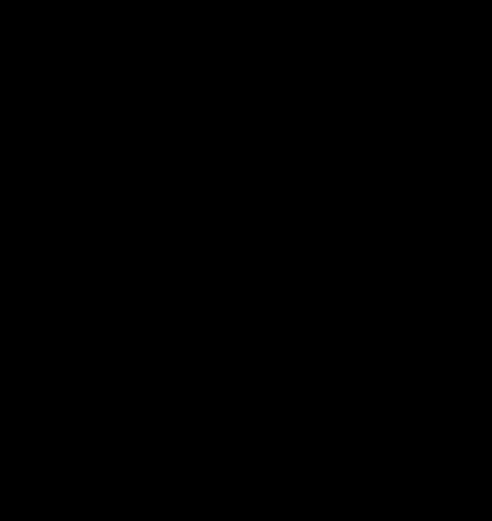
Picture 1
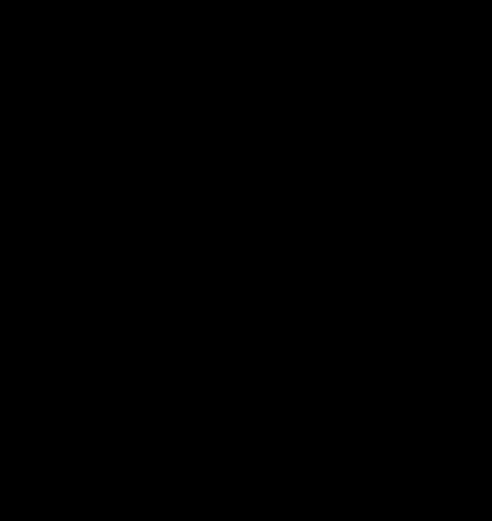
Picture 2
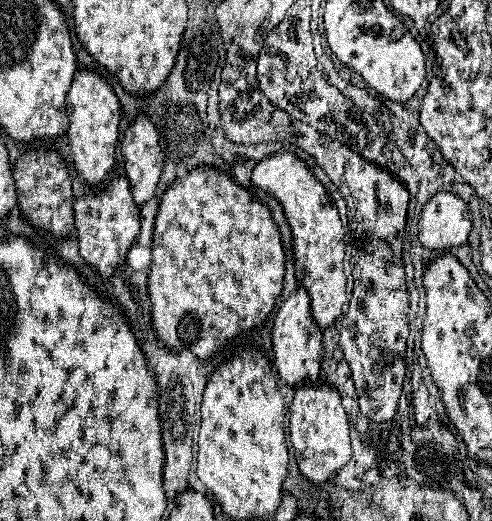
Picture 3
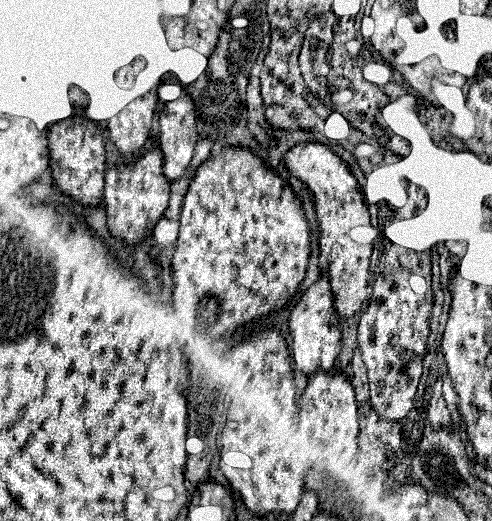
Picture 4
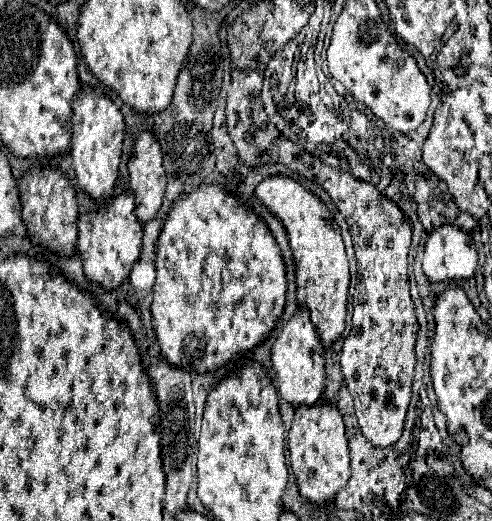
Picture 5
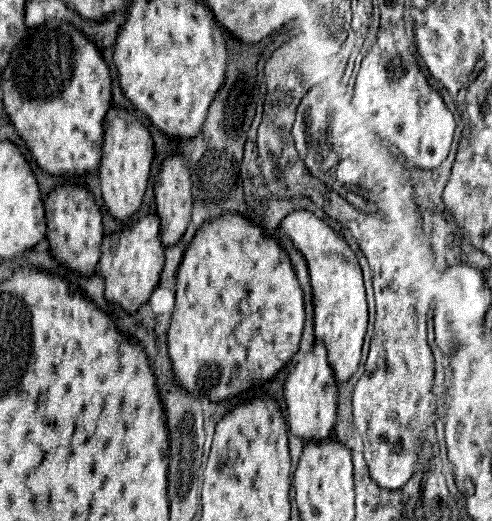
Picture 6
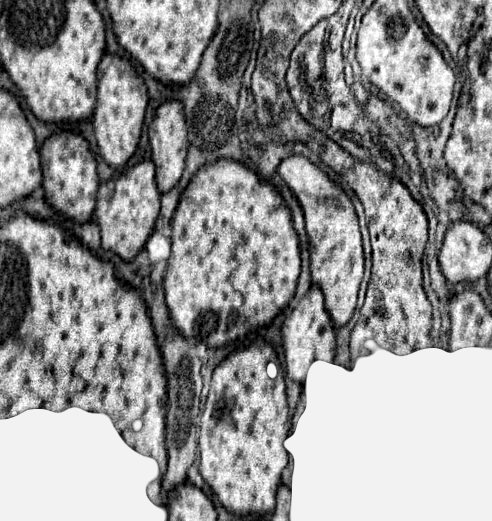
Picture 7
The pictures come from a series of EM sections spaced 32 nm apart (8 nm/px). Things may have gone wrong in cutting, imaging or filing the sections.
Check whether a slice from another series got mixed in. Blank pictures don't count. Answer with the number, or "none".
none

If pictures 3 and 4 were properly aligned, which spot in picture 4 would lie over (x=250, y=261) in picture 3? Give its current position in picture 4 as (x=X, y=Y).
(x=276, y=247)

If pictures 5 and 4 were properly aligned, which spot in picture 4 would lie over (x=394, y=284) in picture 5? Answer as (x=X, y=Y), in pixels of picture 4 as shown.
(x=416, y=259)

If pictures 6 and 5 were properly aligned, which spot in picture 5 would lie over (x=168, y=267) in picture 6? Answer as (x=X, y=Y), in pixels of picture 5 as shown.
(x=147, y=241)

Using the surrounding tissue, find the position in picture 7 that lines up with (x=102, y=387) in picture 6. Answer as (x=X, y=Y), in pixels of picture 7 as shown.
(x=99, y=334)

